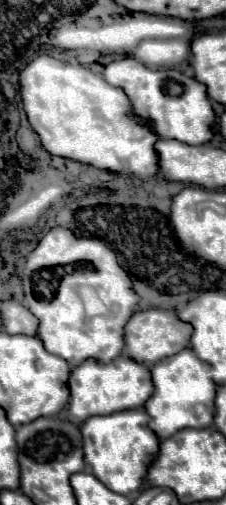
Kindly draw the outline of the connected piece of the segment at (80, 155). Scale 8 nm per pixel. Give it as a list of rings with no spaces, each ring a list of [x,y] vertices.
[[[43,54],[19,74],[19,82],[29,124],[49,154],[117,174],[157,176],[161,172],[153,148],[159,136],[133,112],[125,92],[105,82],[101,74]]]

